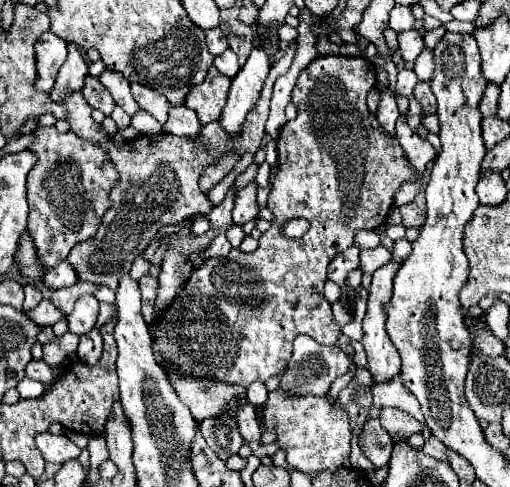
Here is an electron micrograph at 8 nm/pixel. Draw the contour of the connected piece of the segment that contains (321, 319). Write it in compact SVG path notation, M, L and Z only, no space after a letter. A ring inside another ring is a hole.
M326 55L326 57L316 57L298 77L298 83L292 91L292 103L298 107L298 117L294 121L288 121L282 129L280 129L280 137L278 137L278 171L276 177L272 179L272 189L268 195L268 203L266 207L272 211L272 215L276 217L276 221L272 223L272 227L262 233L260 239L260 247L254 253L244 253L238 249L230 249L228 255L224 257L210 257L206 259L206 263L200 269L194 269L188 285L184 285L184 289L180 291L180 297L176 297L176 305L172 305L172 309L168 309L168 313L164 313L164 321L152 326L152 349L157 354L157 361L162 365L166 371L168 367L184 373L184 375L191 375L196 373L196 377L214 377L218 381L232 381L236 385L252 385L254 381L262 381L266 383L270 377L274 377L276 373L280 373L282 369L286 369L290 357L292 357L292 341L296 335L308 335L314 341L322 343L322 345L336 345L338 337L342 335L342 327L334 321L330 303L324 299L324 281L326 281L326 269L328 263L334 259L336 253L342 253L344 249L348 249L354 243L354 233L358 229L378 229L380 225L386 223L388 213L394 205L394 193L398 191L398 187L404 181L414 181L416 173L410 167L400 143L396 137L390 137L382 131L382 127L378 125L376 117L368 111L366 107L366 95L370 89L376 87L376 69L374 65L366 59L366 57L344 57L344 55ZM368 175L370 179L384 179L384 189L368 189ZM290 217L302 217L306 221L310 221L310 229L304 237L300 239L286 239L280 233L280 225L290 219Z

